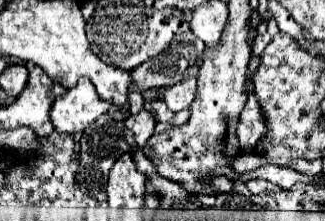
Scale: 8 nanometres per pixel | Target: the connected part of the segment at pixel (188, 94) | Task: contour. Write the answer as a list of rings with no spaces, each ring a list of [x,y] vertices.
[[[188,77],[176,85],[170,85],[166,89],[164,95],[164,103],[172,109],[172,111],[180,111],[190,107],[190,103],[194,101],[196,95],[196,77]]]

